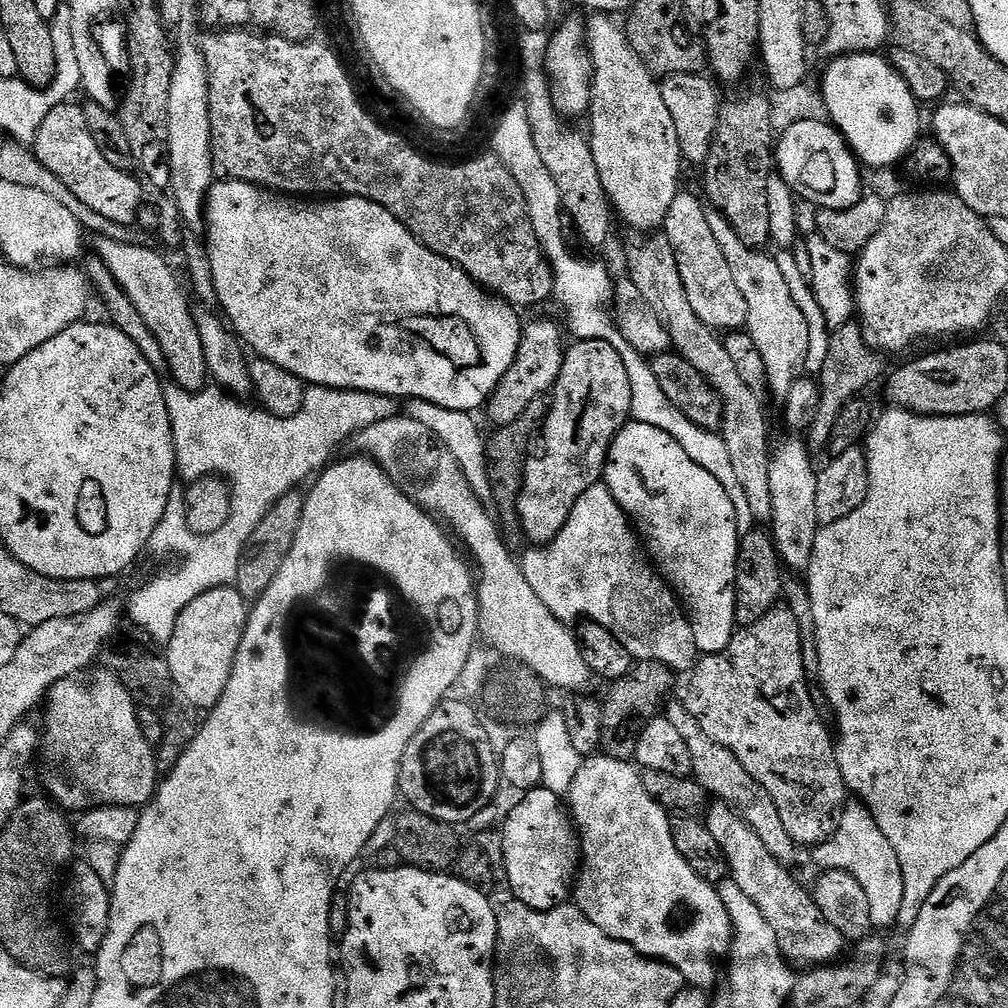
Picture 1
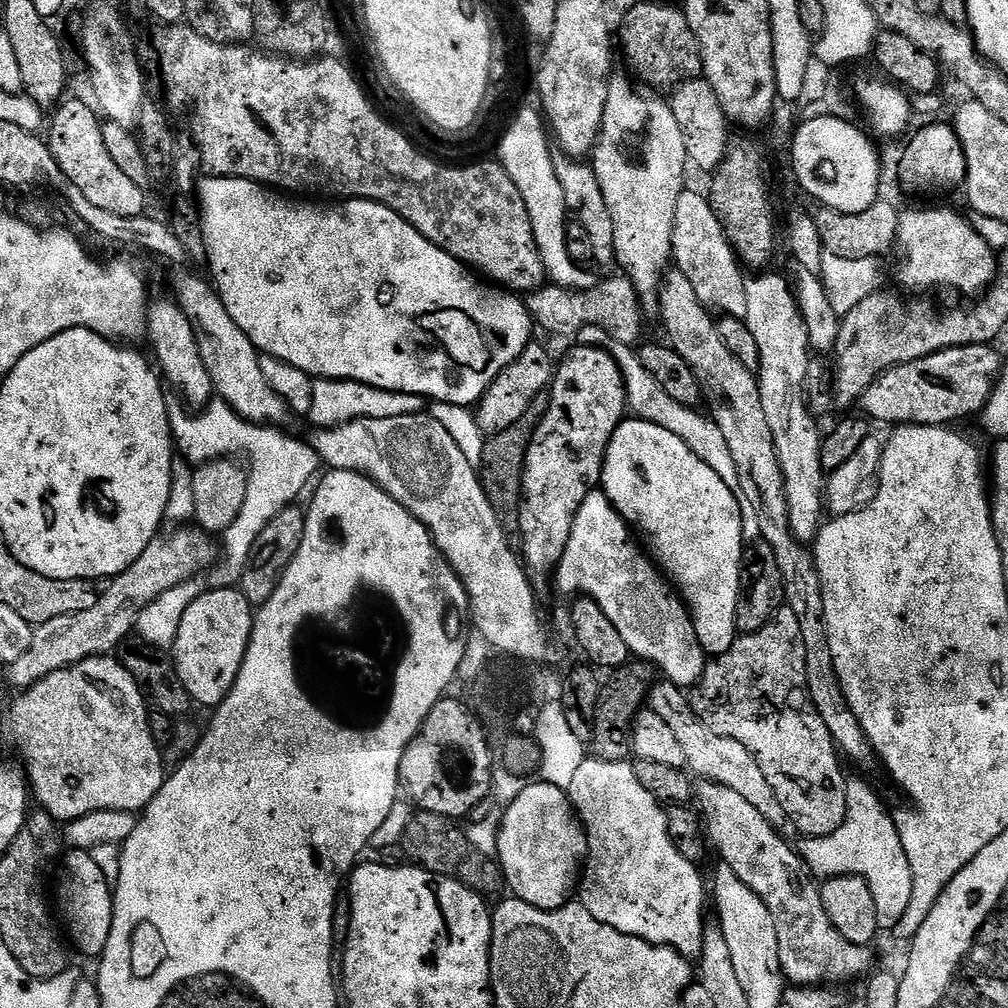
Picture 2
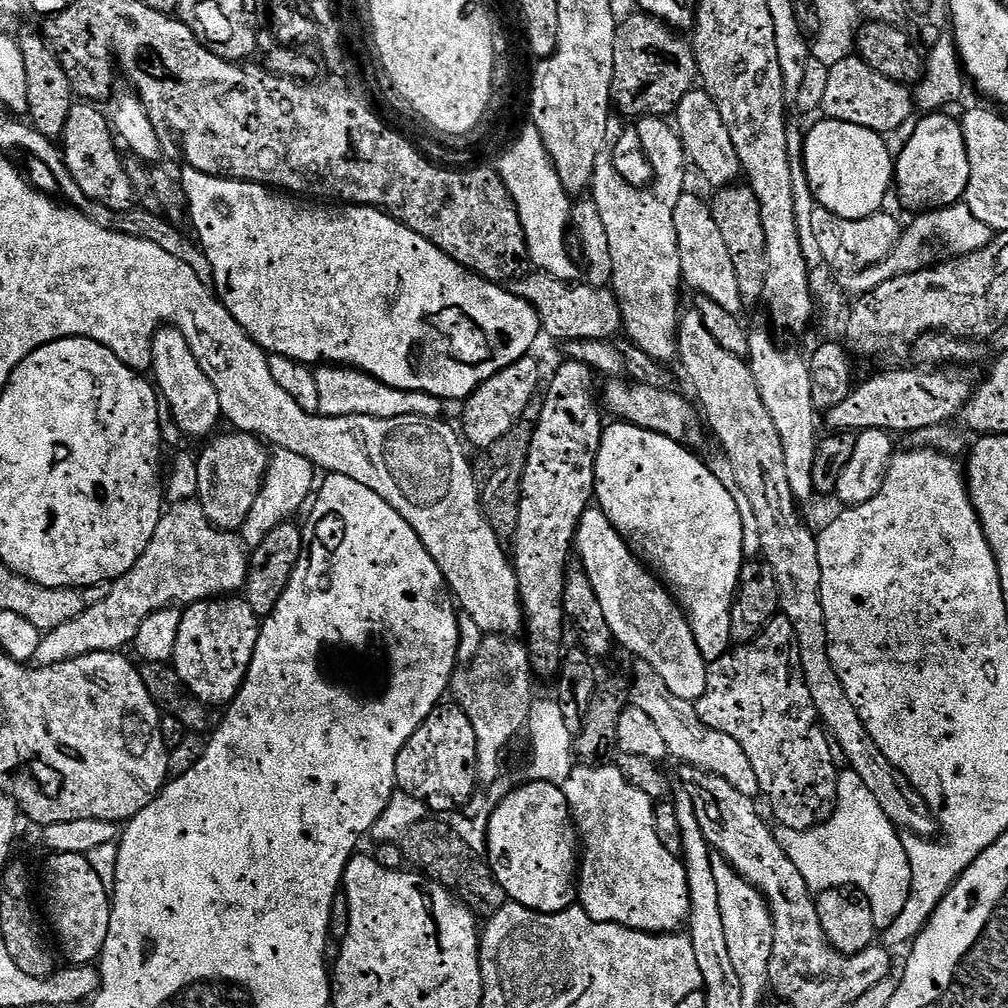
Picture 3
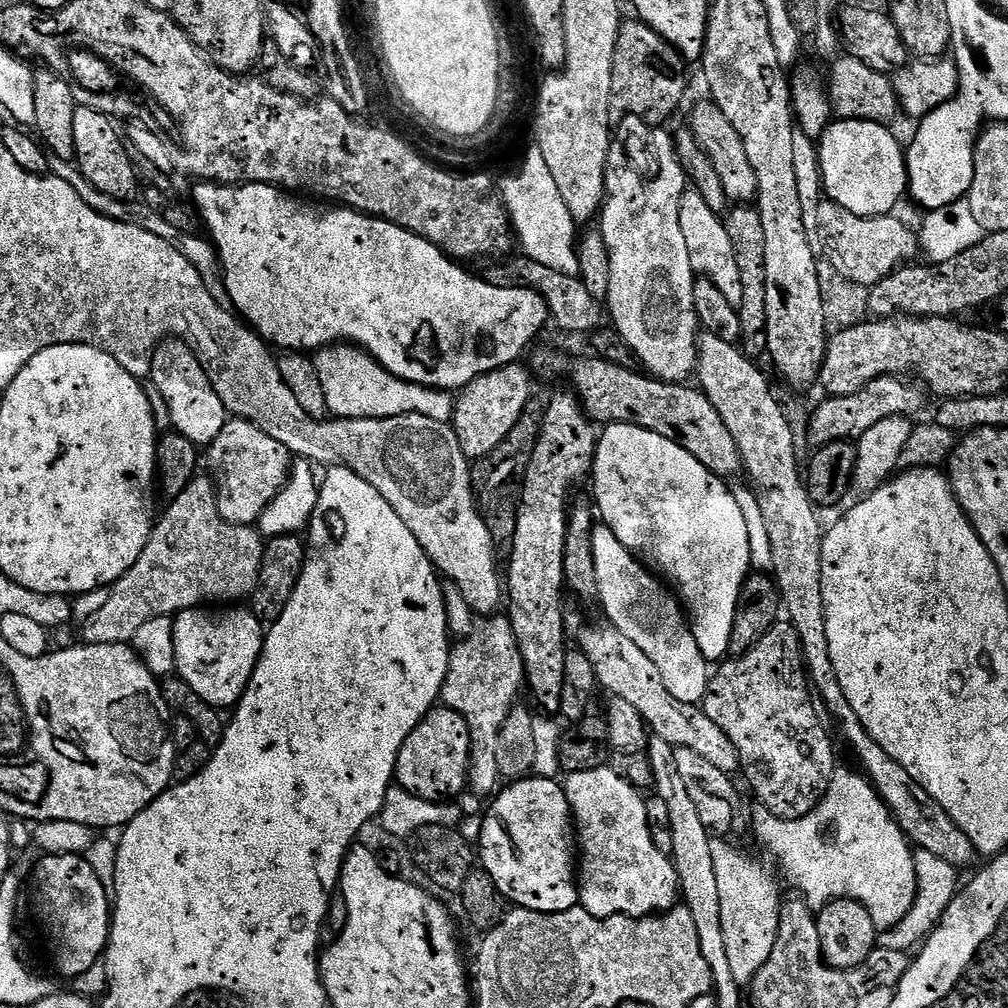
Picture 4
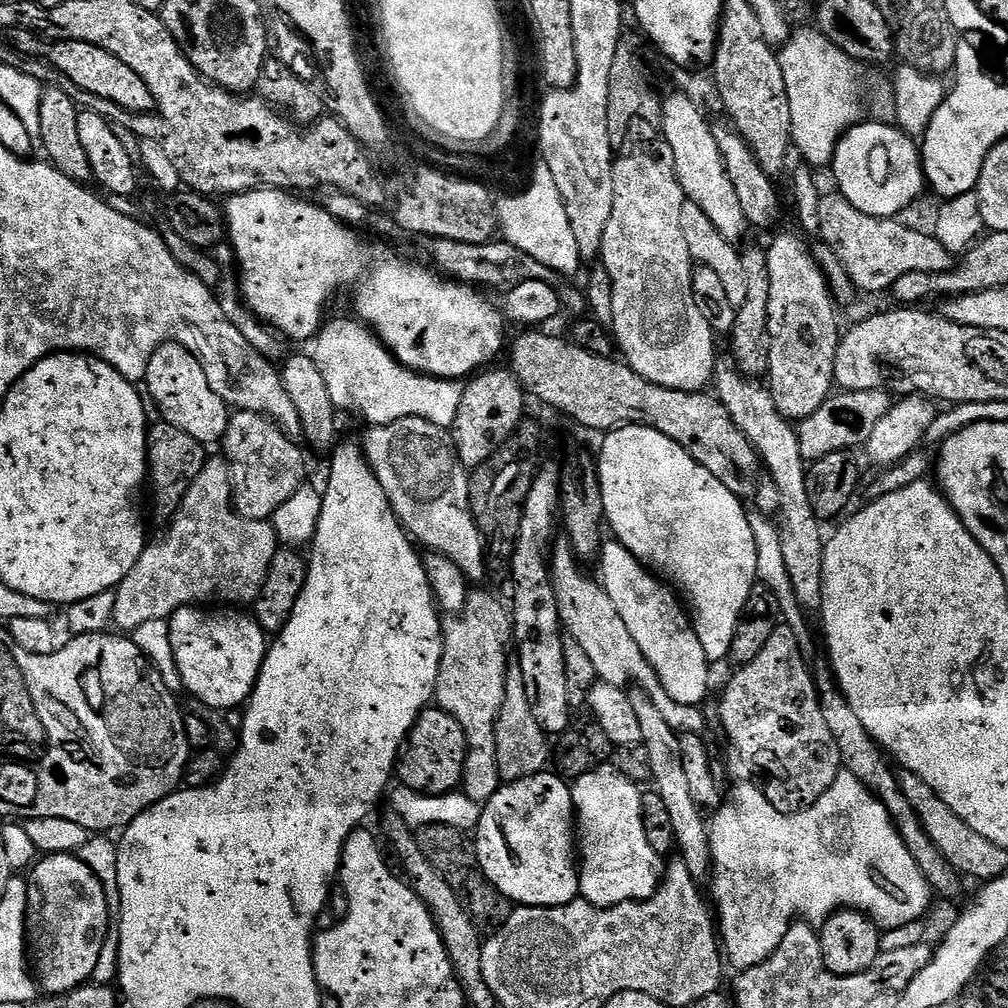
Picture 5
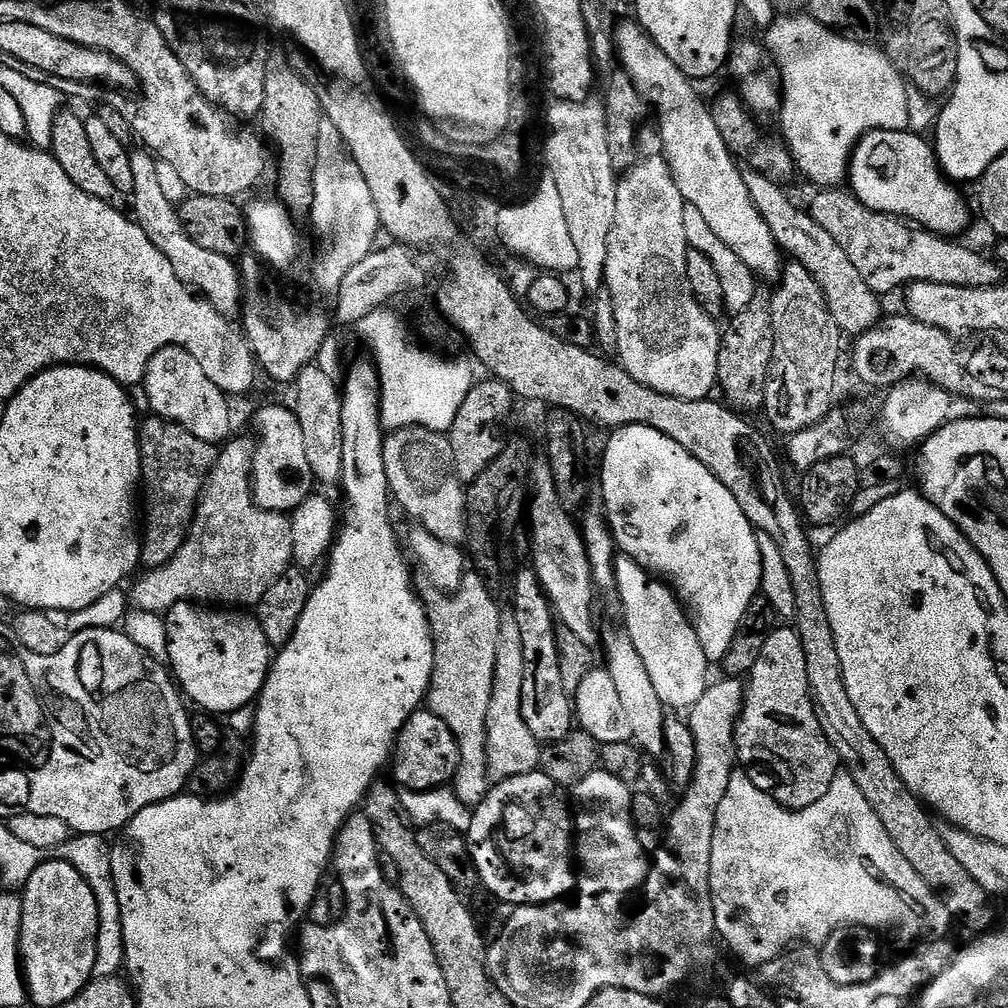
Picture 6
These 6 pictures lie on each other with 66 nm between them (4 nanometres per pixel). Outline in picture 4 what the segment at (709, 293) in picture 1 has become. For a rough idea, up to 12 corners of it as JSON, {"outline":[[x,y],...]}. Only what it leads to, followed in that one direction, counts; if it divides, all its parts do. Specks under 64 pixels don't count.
{"outline":[[685,190],[678,226],[697,277],[742,302],[738,258],[721,213]]}

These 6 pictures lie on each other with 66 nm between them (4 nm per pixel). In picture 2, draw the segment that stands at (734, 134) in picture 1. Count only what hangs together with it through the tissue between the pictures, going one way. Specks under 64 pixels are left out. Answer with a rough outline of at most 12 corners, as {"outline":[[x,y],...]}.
{"outline":[[733,139],[706,195],[743,267],[776,256],[764,152]]}

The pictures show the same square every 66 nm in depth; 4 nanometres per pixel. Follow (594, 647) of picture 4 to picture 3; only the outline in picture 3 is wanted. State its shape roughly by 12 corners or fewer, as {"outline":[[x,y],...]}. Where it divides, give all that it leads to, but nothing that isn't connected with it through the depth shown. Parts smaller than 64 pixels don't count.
{"outline":[[654,666],[630,675],[643,710],[681,765],[721,776],[753,798],[758,774],[746,750],[670,694]]}

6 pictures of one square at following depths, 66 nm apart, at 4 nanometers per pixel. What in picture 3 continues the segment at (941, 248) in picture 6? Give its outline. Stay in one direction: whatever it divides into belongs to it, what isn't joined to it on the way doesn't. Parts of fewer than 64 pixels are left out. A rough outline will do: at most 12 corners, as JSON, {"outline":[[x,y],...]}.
{"outline":[[814,210],[824,263],[866,270],[897,251],[902,224],[887,211],[851,220]]}

